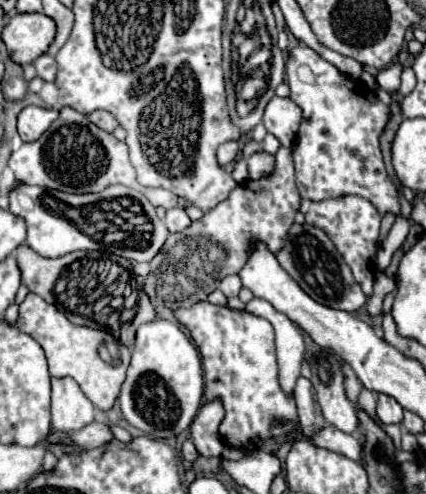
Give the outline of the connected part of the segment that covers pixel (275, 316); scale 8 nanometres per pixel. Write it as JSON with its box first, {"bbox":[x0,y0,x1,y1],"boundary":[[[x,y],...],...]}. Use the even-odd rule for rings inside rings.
{"bbox":[245,297,305,393],"boundary":[[[253,297],[245,311],[267,319],[275,329],[275,345],[277,345],[277,363],[279,363],[279,381],[281,387],[291,393],[297,377],[301,375],[301,361],[305,355],[305,343],[301,337],[301,329],[283,313],[279,313],[269,301]]]}

